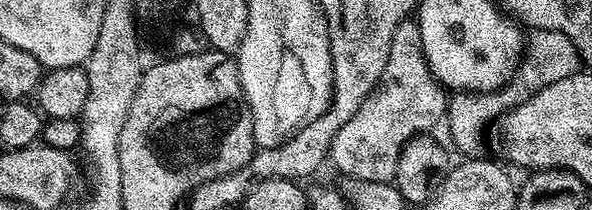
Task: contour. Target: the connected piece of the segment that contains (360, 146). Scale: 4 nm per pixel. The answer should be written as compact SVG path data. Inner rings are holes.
M402 20L401 24L395 30L395 38L391 38L391 52L387 54L387 66L383 66L383 74L381 80L375 86L375 90L363 102L363 106L359 106L359 110L355 110L355 115L339 129L339 134L335 134L335 142L331 142L331 150L329 151L329 160L334 164L339 171L342 172L342 177L350 180L362 180L363 182L383 182L390 183L396 177L397 167L399 166L399 154L402 146L409 141L413 136L419 136L433 130L437 123L446 119L447 107L447 92L441 87L441 83L431 74L427 58L423 54L423 38L419 32L419 26L412 20Z

